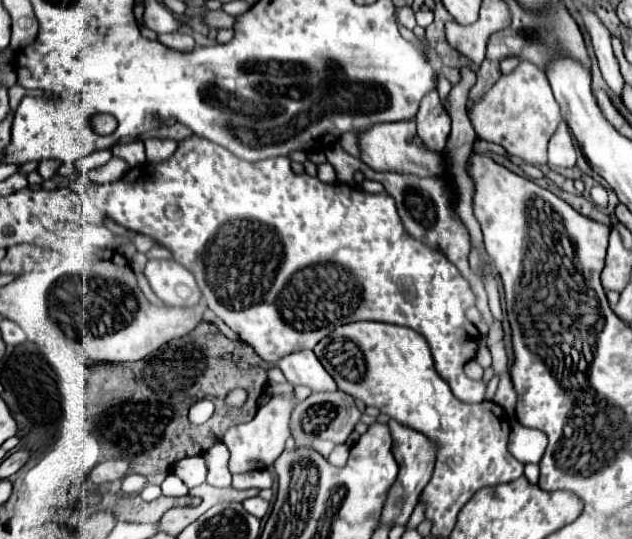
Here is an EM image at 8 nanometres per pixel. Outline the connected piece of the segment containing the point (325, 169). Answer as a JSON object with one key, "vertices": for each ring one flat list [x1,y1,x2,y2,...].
{"vertices":[[324,162,324,164,318,166,318,178,320,178,322,182,328,182,328,184,336,182,336,172,334,172,334,168,332,168,329,162]]}

